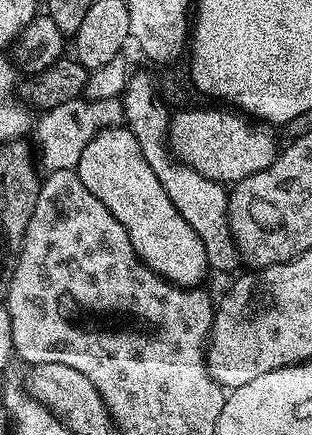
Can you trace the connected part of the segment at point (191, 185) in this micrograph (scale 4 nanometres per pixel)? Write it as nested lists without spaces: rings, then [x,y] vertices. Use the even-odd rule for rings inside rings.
[[[133,72],[124,86],[122,104],[126,127],[138,139],[138,147],[142,147],[146,163],[150,163],[154,175],[158,175],[158,183],[162,183],[162,191],[170,195],[170,203],[178,207],[178,215],[182,215],[182,219],[194,227],[198,239],[202,239],[209,270],[235,274],[241,268],[242,258],[228,222],[229,190],[221,182],[206,179],[206,175],[198,175],[198,171],[173,157],[168,148],[170,109],[161,101],[157,82],[153,78],[151,81],[146,74]]]

